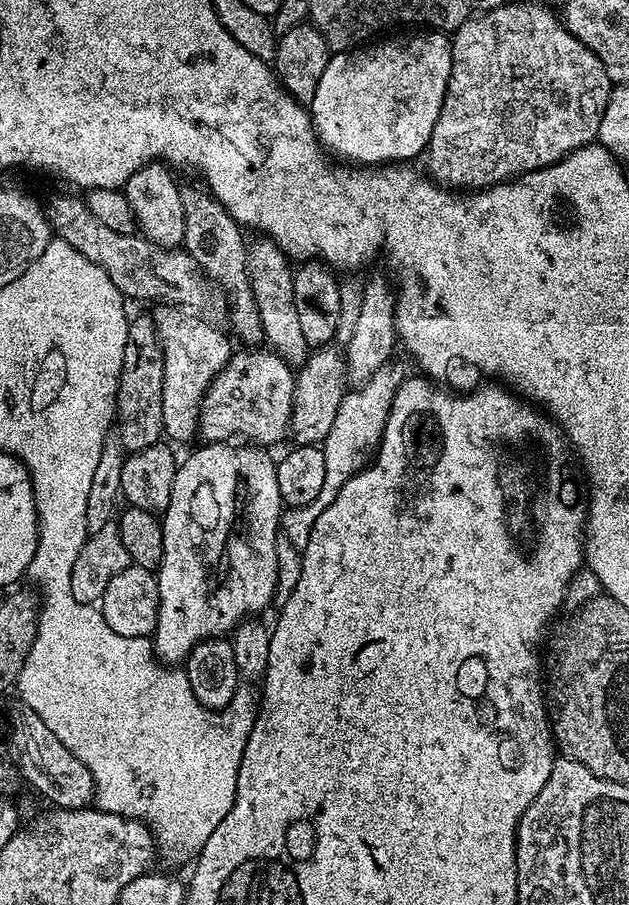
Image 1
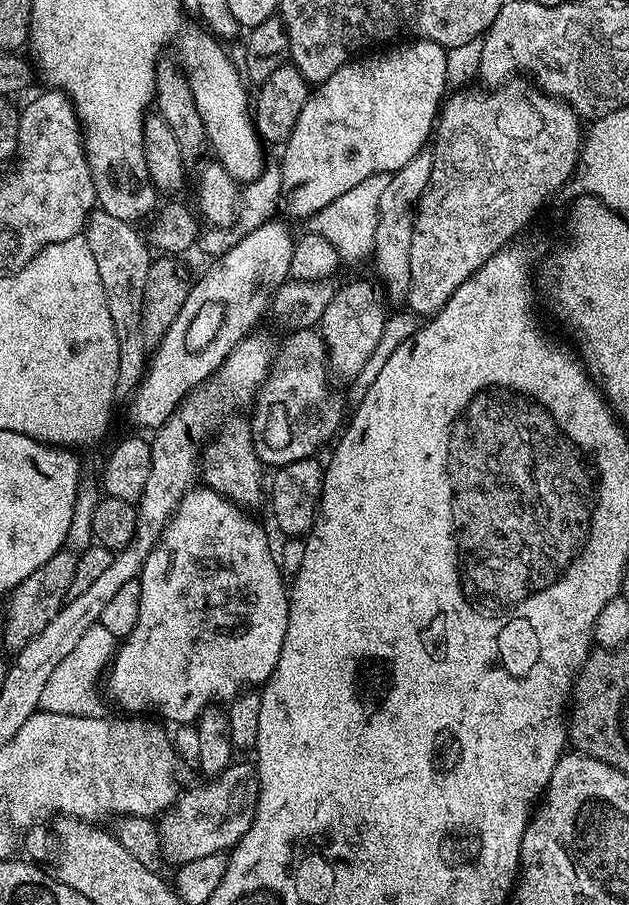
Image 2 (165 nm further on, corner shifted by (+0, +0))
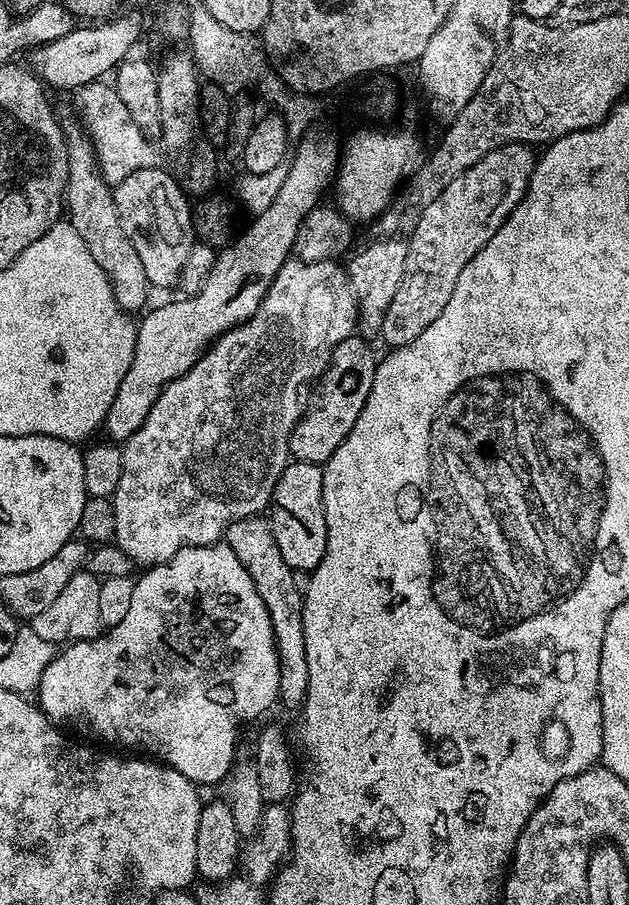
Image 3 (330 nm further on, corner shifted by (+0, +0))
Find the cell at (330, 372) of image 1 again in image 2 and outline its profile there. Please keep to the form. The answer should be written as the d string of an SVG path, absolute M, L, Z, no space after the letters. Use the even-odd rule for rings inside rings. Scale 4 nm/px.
M368 280L341 283L318 325L324 345L328 347L328 367L333 377L341 376L344 382L351 382L369 361L370 354L381 341L384 323L390 315L387 306L386 293L379 283L371 284Z

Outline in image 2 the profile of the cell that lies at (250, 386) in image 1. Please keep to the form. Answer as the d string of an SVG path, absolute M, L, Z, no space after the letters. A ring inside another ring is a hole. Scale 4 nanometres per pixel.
M297 328L289 331L287 335L288 337L275 349L272 367L269 368L268 376L256 391L254 407L251 409L252 416L250 415L256 456L261 464L271 466L273 469L290 462L313 459L317 455L316 451L341 431L346 420L344 400L340 397L339 390L332 388L333 381L330 379L328 367L328 347L324 345L324 339L319 331L316 328Z

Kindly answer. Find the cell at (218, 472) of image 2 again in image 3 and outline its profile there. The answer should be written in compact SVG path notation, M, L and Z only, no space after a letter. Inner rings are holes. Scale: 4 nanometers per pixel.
M263 515L247 516L228 525L222 537L223 543L230 545L234 554L238 554L238 562L254 578L254 586L262 602L266 602L266 614L270 616L270 626L274 630L274 642L278 654L278 700L282 705L295 709L303 704L306 698L306 686L310 686L310 665L306 662L306 634L304 633L304 598L294 587L294 572L286 566L286 558L282 558L282 550L278 550L278 542L274 542L274 530L271 523Z

